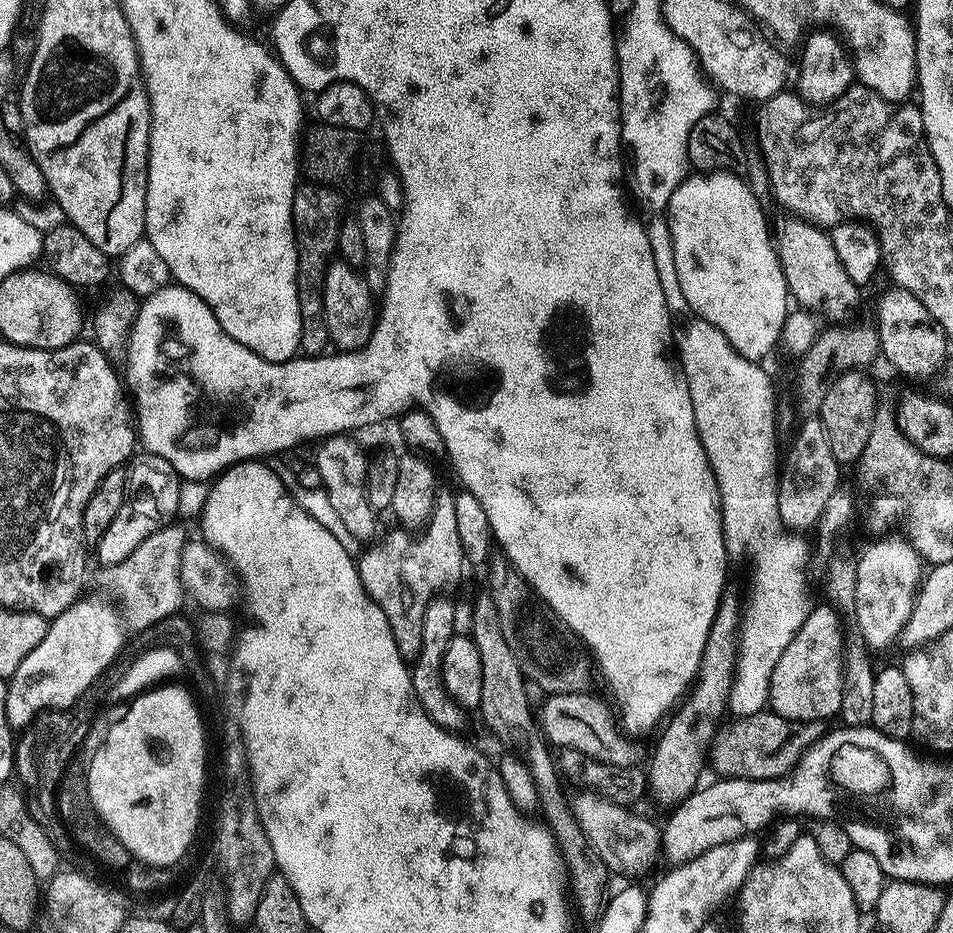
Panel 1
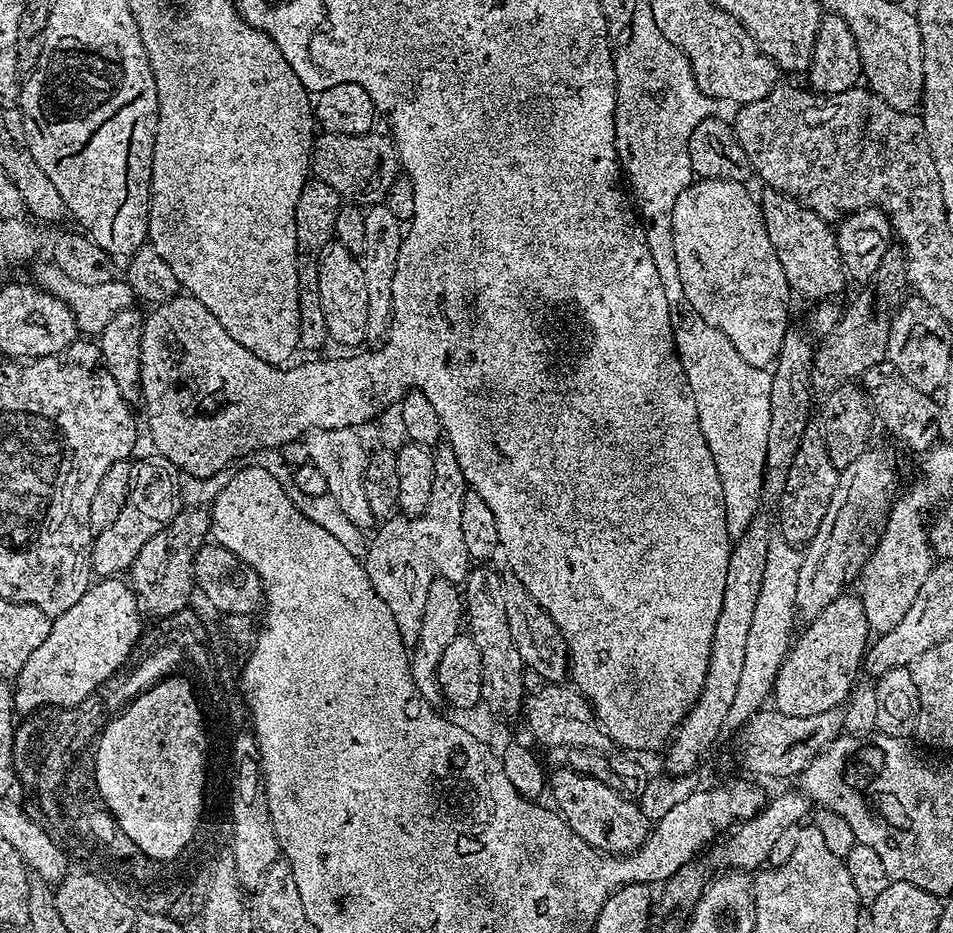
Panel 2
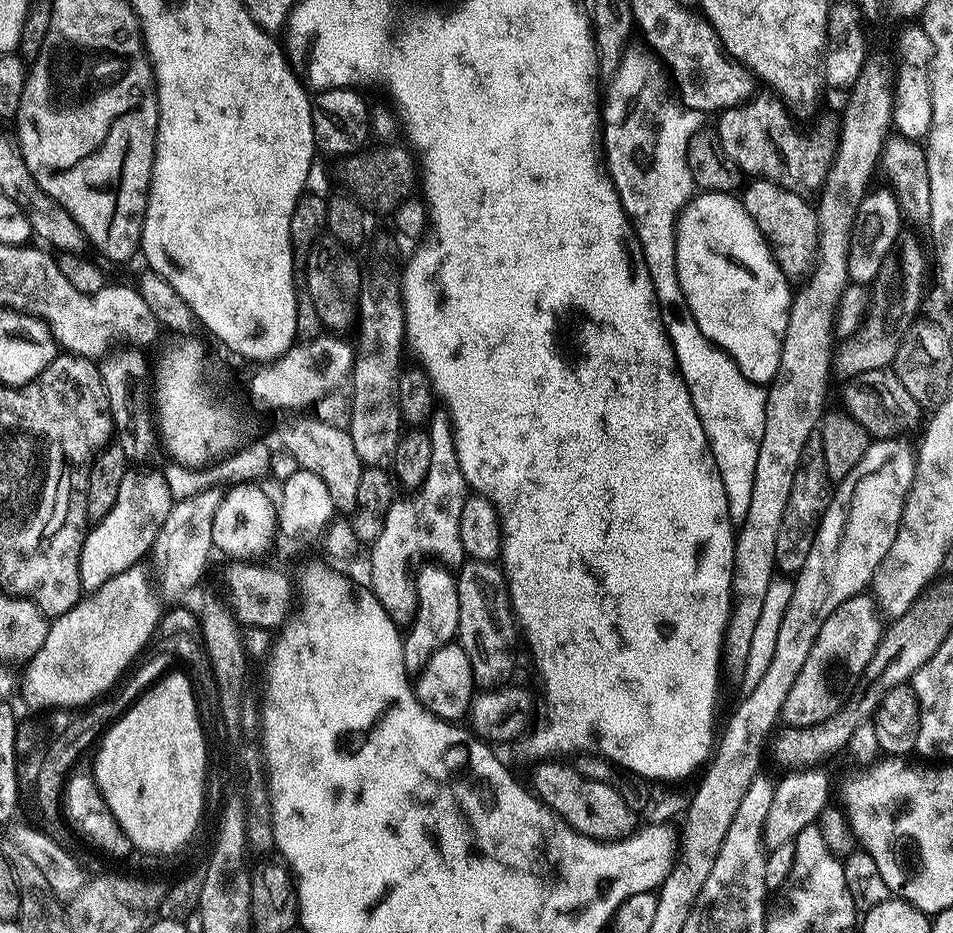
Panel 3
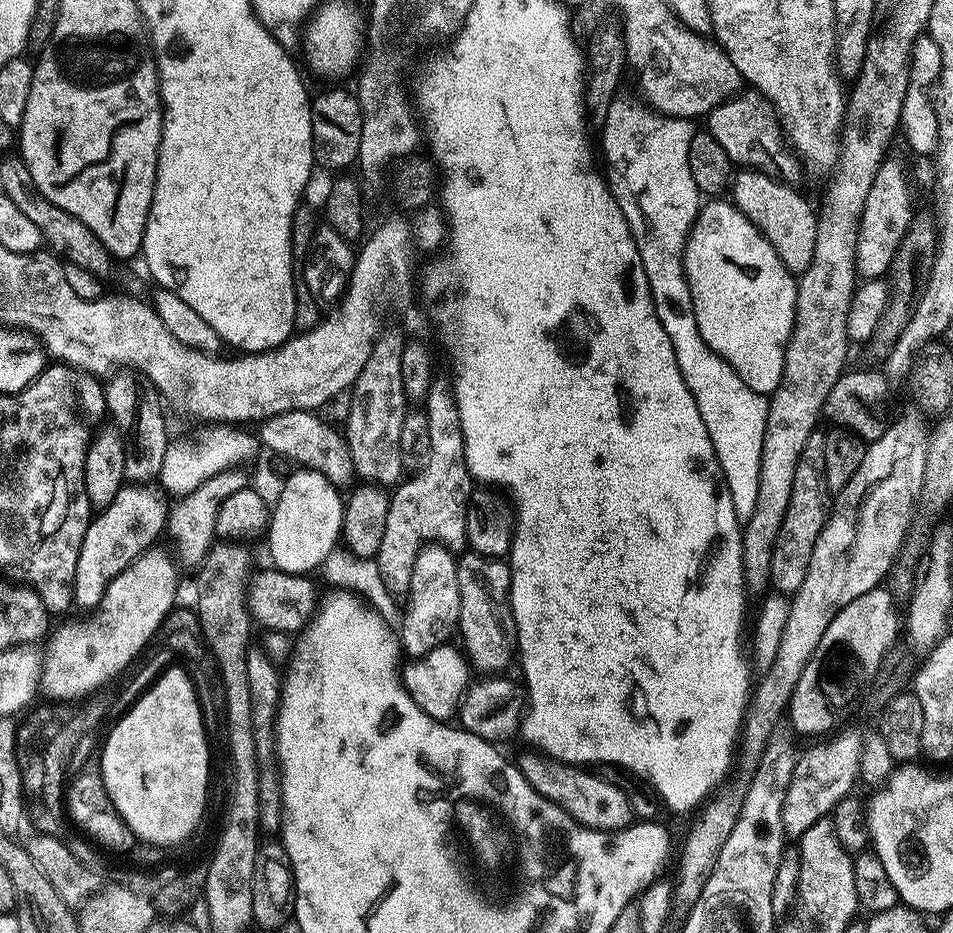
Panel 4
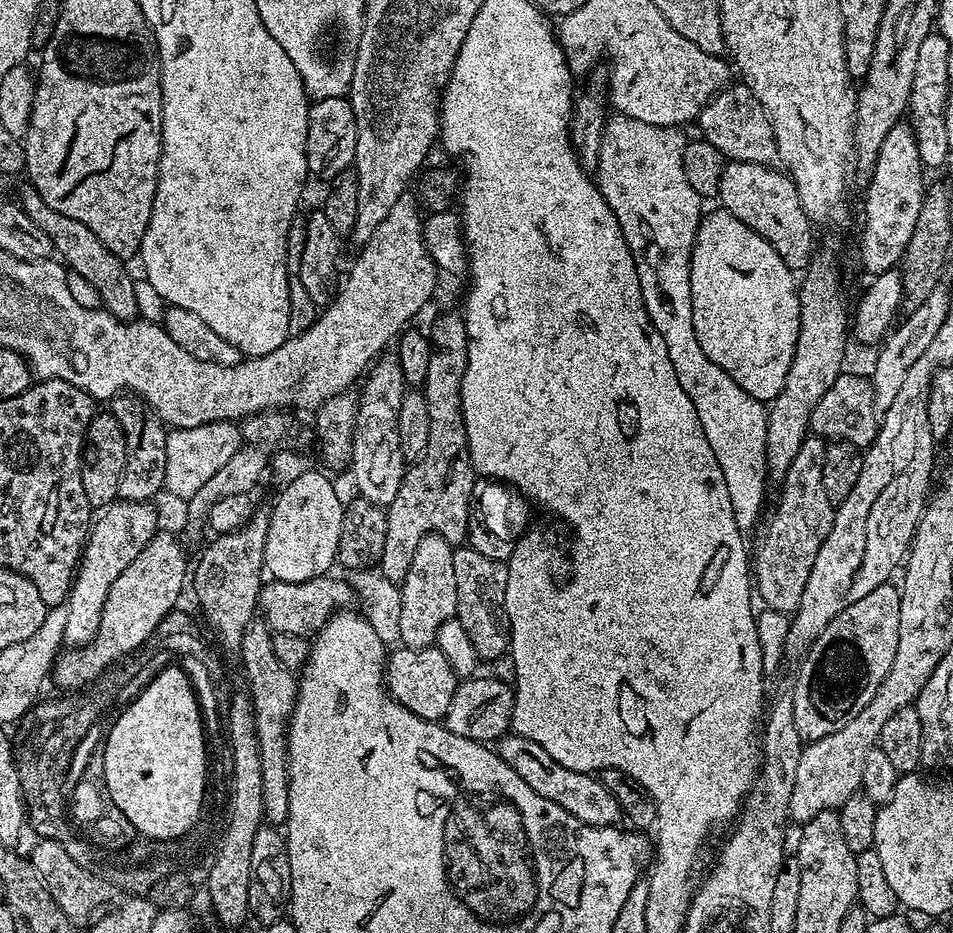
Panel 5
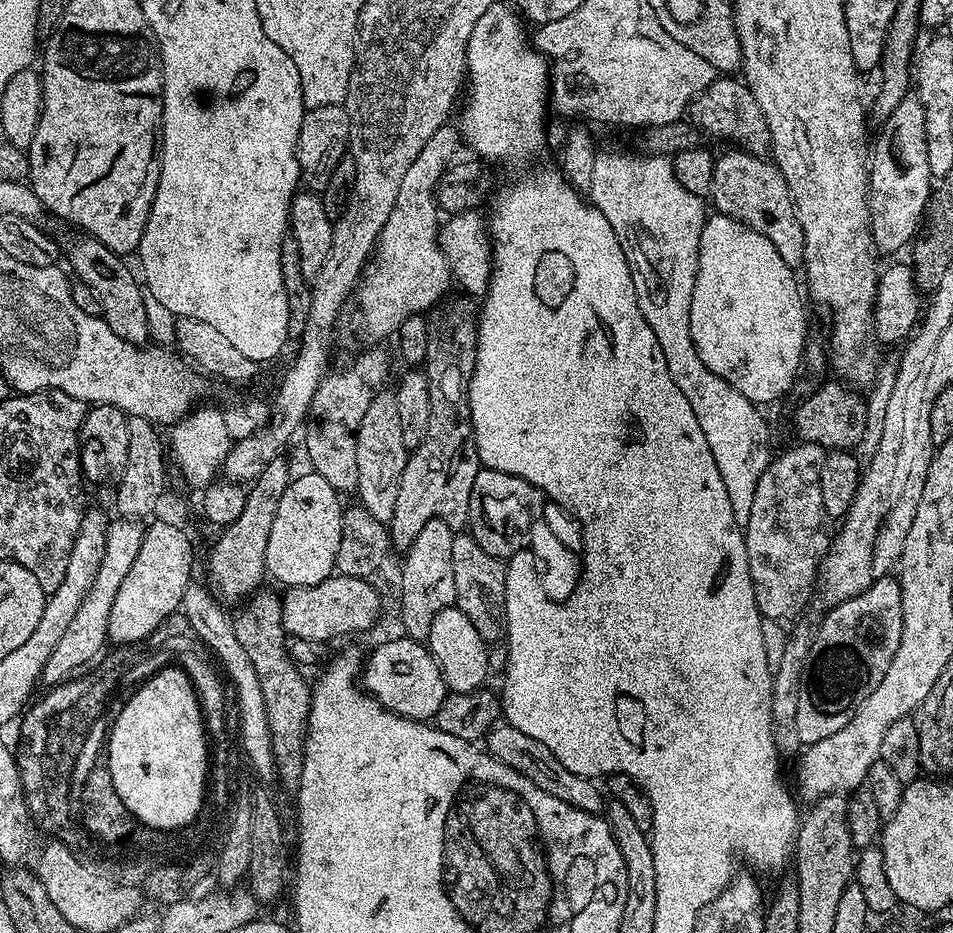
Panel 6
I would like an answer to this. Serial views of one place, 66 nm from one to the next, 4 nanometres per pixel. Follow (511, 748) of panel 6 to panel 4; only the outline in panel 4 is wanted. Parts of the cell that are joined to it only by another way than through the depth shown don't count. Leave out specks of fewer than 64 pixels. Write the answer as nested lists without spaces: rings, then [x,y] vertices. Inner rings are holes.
[[[528,750],[517,759],[517,768],[528,782],[552,804],[574,817],[577,824],[600,832],[618,832],[634,822],[634,813],[625,792],[613,781],[594,776],[577,765],[564,764],[541,753]]]

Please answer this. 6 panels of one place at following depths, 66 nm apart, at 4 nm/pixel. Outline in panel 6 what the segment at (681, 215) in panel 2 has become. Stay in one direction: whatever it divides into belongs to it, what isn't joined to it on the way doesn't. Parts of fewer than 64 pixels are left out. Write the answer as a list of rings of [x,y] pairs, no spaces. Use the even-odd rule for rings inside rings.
[[[712,214],[705,219],[698,246],[694,294],[690,298],[690,338],[698,358],[706,362],[708,369],[757,406],[786,395],[796,380],[796,371],[802,368],[804,345],[810,333],[804,321],[805,297],[801,285],[800,288],[796,285],[796,276],[794,269],[782,262],[770,238],[762,238],[758,230],[750,230],[750,226],[729,216]]]

